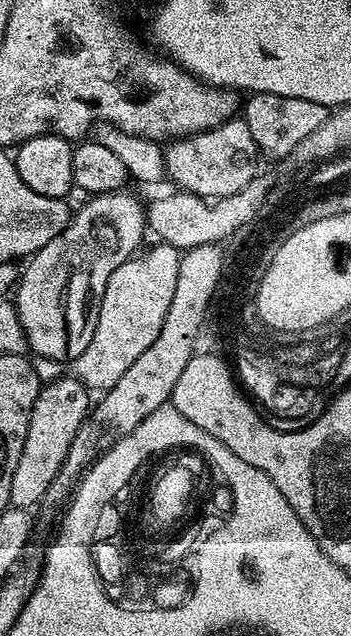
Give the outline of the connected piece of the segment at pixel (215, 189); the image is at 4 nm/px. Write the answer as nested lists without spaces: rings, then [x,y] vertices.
[[[244,117],[232,118],[210,130],[170,141],[163,150],[171,178],[185,192],[212,192],[217,196],[234,194],[258,173],[259,151]]]

